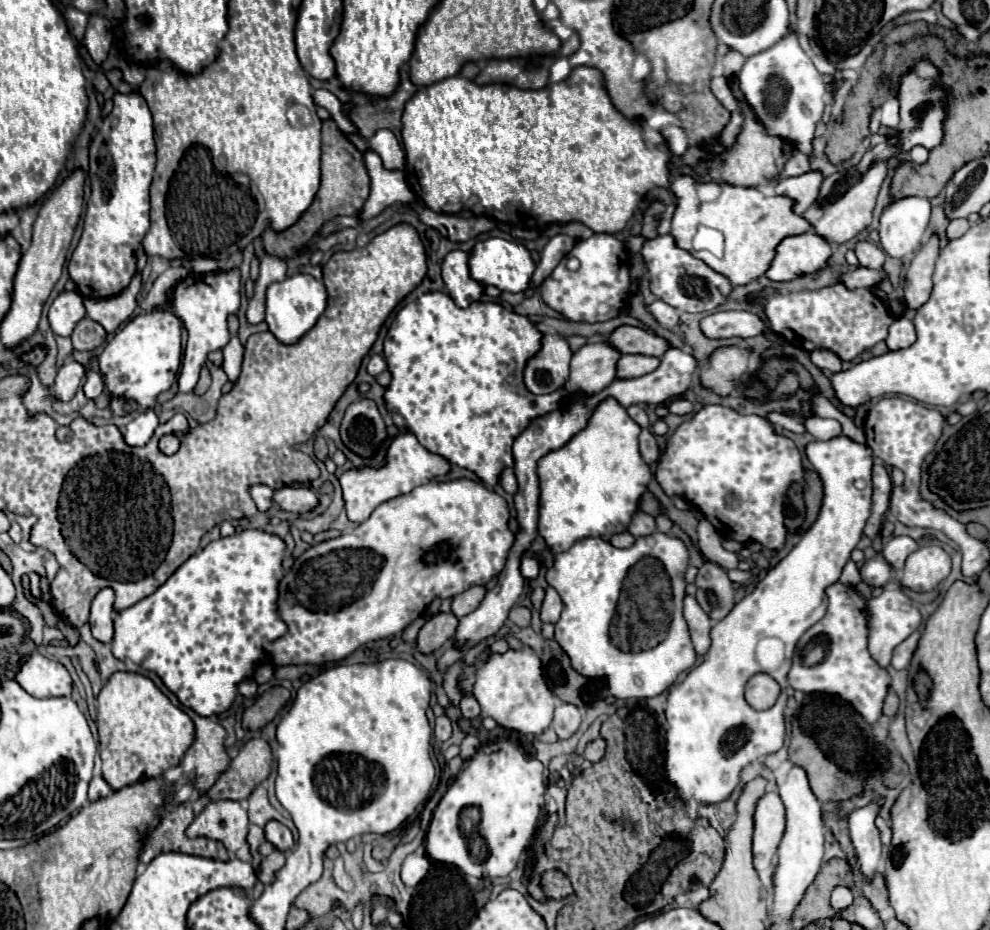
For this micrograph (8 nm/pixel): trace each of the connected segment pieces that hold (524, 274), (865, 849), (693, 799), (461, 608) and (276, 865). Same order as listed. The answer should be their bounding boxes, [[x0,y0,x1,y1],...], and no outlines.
[[470,237,536,293],[850,795,884,879],[664,435,870,805],[450,587,486,619],[258,851,286,885]]

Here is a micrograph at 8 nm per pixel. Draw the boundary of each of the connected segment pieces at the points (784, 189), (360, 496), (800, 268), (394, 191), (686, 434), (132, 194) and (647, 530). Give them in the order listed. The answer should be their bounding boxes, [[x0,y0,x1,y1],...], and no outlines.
[[774,173,824,215],[340,433,450,523],[766,231,830,281],[320,151,414,235],[656,405,802,549],[68,93,156,297],[628,511,656,537]]

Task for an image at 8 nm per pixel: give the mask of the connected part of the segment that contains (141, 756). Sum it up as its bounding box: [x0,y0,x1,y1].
[96,673,194,791]

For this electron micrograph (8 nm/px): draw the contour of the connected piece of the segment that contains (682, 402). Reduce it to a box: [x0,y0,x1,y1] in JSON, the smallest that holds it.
[668,397,692,415]

